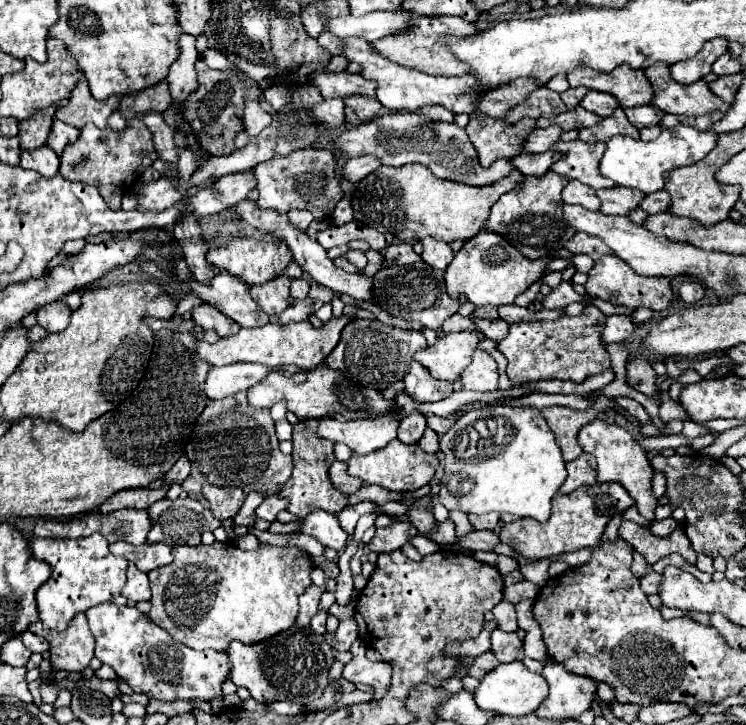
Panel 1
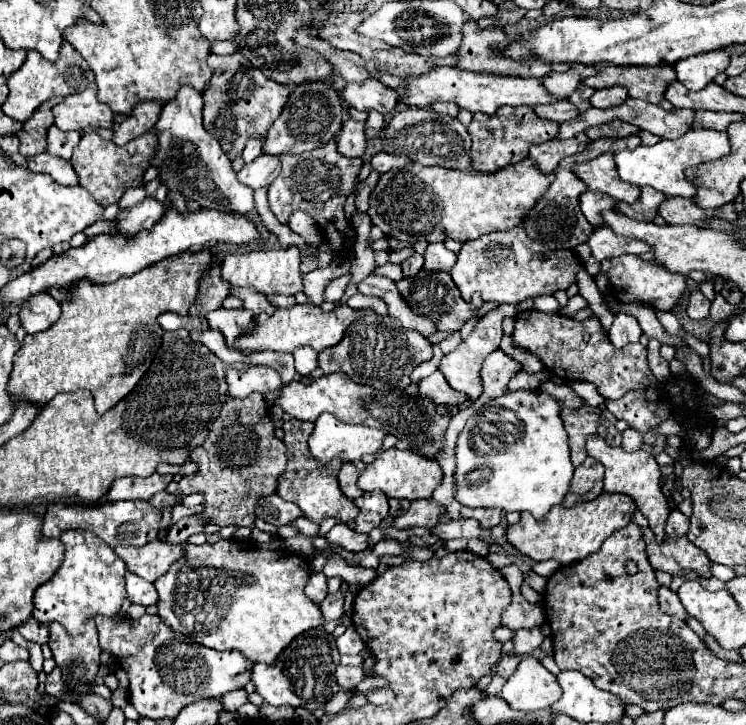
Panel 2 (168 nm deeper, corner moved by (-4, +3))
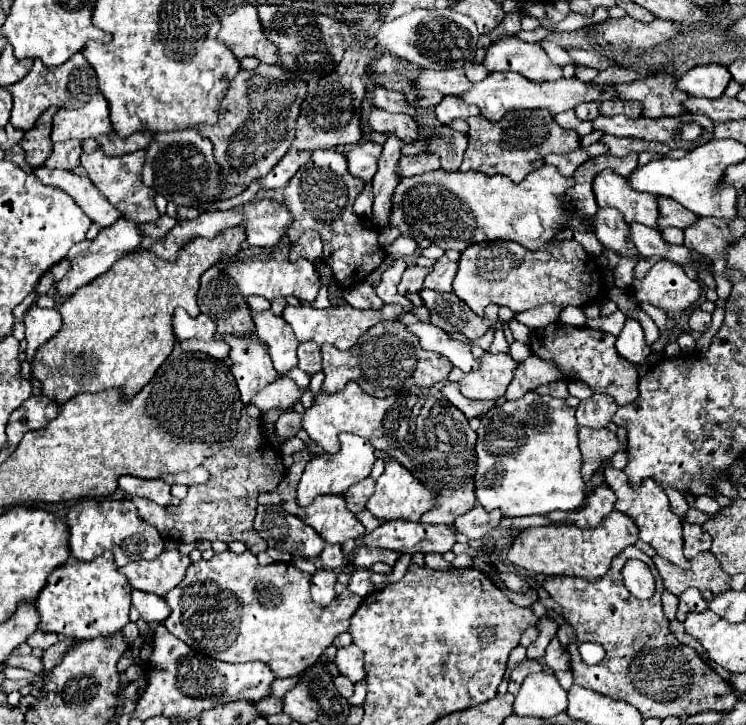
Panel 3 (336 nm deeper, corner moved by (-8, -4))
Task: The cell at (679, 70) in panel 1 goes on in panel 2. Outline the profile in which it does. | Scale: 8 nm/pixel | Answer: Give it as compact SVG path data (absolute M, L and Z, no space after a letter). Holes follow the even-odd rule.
M717 49L717 51L707 51L677 61L675 73L677 79L687 89L701 91L707 83L715 79L715 75L723 73L727 65L729 65L729 53L725 49Z

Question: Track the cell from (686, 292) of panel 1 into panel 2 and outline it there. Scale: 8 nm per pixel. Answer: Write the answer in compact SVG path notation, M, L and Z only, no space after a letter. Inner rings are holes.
M695 289L691 295L689 295L689 305L687 305L687 315L691 319L705 319L709 315L709 307L711 307L711 301L699 291Z

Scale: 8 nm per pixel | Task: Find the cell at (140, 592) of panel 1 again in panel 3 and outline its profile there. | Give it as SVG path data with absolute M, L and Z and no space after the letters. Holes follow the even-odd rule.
M133 590L133 606L139 610L141 618L145 622L157 622L163 624L163 620L167 620L167 616L171 614L171 608L167 606L167 602L159 596L151 596L147 592L139 592Z

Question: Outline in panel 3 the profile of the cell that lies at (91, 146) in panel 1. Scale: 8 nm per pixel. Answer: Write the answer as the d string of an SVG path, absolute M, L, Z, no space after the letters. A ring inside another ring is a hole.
M101 150L93 154L81 154L81 166L87 170L91 182L99 188L99 192L121 212L121 216L127 216L127 220L135 222L155 222L159 218L159 212L155 208L155 192L147 188L141 180L141 168L145 162L145 150L109 158L103 156Z

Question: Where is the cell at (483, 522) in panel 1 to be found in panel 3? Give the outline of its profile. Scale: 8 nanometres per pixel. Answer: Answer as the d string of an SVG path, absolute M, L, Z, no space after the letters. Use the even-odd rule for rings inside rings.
M479 504L475 508L471 508L467 514L455 518L453 526L465 534L467 538L475 540L475 538L483 538L487 532L491 532L493 528L497 528L497 524L501 522L503 514L499 510L493 512L485 512Z

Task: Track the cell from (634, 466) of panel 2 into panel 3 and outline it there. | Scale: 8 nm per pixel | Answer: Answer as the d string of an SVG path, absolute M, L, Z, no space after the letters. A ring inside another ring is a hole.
M607 468L605 470L605 484L617 494L617 502L615 502L615 510L621 512L621 514L627 514L629 518L633 518L633 522L637 524L639 528L639 536L643 542L651 544L657 554L673 564L677 564L679 568L687 570L691 564L689 560L683 556L683 538L681 538L681 520L669 510L669 498L667 494L663 492L663 488L653 482L653 480L645 480L641 484L639 490L635 490L627 478L625 478L625 472L621 470L613 470L613 468Z

